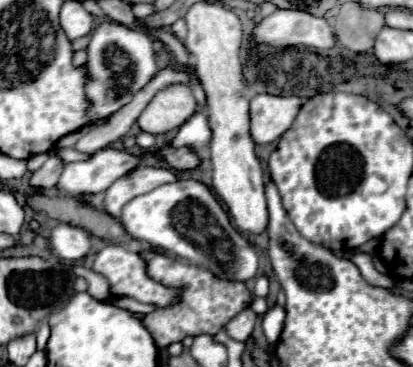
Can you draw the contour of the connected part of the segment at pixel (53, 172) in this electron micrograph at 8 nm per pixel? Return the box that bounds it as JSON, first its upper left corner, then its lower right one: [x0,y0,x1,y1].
[30,155,62,189]

